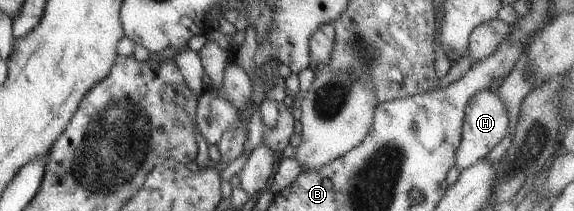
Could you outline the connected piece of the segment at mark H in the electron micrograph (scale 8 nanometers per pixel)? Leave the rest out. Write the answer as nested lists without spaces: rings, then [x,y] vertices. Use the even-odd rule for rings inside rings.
[[[495,87],[483,88],[471,97],[466,105],[463,135],[456,151],[456,165],[460,171],[480,159],[487,158],[488,153],[505,137],[509,125],[509,115]]]

